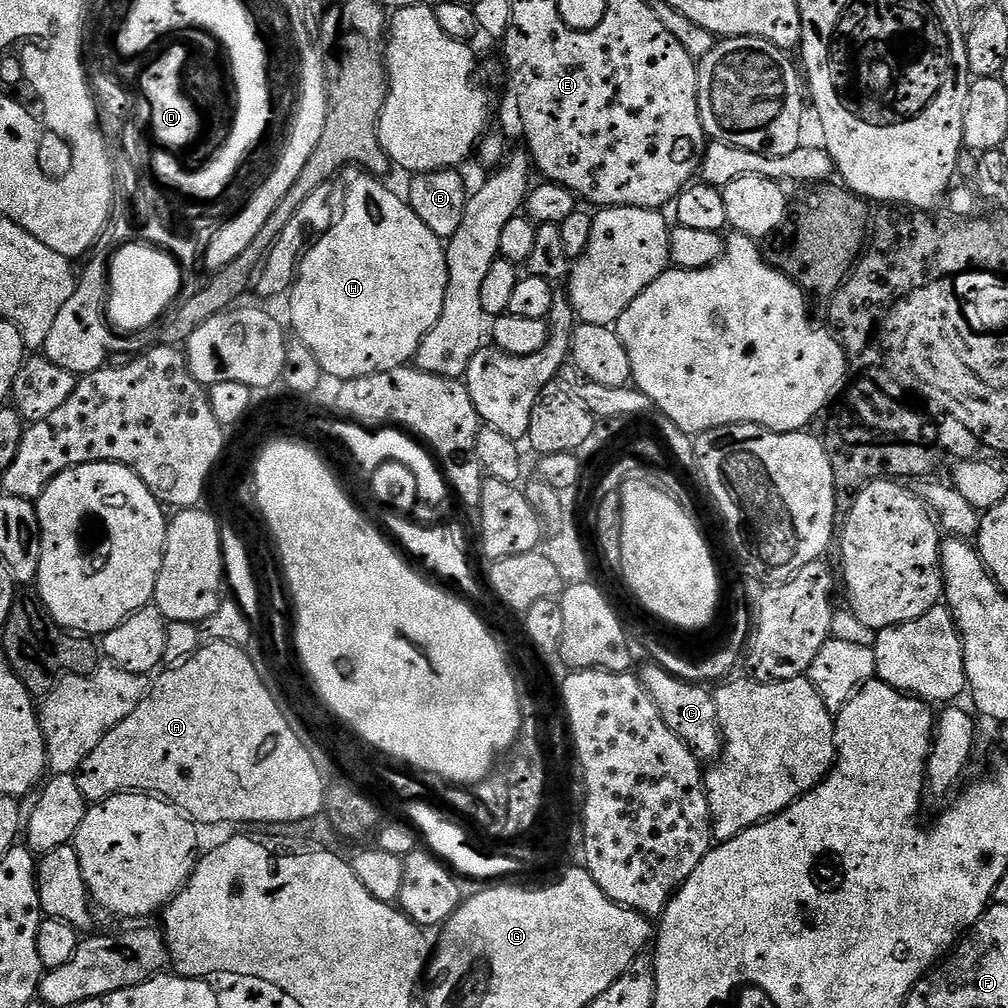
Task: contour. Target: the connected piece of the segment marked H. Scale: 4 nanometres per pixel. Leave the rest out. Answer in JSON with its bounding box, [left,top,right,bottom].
[288,170,448,382]

